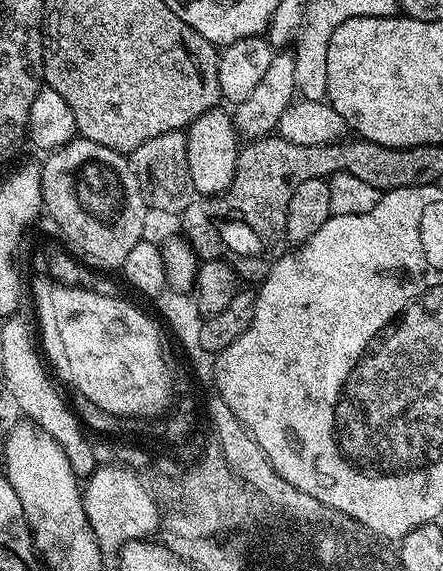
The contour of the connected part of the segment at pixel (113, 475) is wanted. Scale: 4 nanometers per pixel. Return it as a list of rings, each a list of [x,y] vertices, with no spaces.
[[[119,464],[97,467],[83,485],[84,509],[92,532],[98,538],[98,546],[105,554],[119,553],[124,544],[131,540],[151,537],[159,529],[161,514],[156,507],[152,492],[131,468]]]

